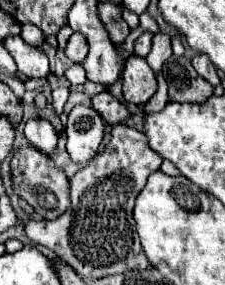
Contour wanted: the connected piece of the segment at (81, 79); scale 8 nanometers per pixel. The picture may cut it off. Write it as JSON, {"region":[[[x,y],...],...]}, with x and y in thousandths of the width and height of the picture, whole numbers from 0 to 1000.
{"region":[[[324,225],[298,253],[289,253],[289,274],[307,281],[307,295],[378,295],[387,274],[378,274],[378,246],[360,225]]]}

